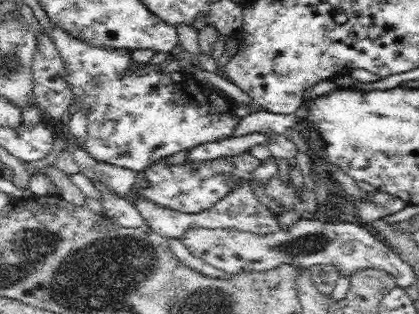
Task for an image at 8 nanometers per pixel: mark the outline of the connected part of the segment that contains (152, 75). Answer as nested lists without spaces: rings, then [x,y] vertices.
[[[52,24],[52,28],[54,35],[52,40],[65,62],[66,82],[73,92],[78,107],[86,111],[88,135],[83,147],[97,162],[107,162],[141,172],[159,159],[233,135],[233,127],[237,127],[240,117],[234,113],[223,114],[218,111],[217,107],[209,102],[200,82],[191,74],[181,73],[180,70],[160,71],[157,67],[158,59],[140,65],[131,58],[130,49],[95,47],[57,28],[55,24]]]

